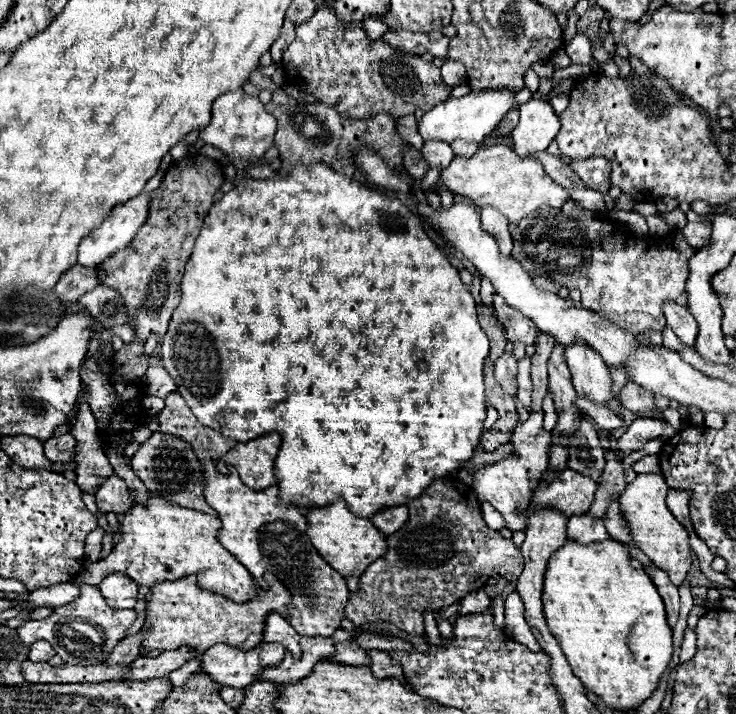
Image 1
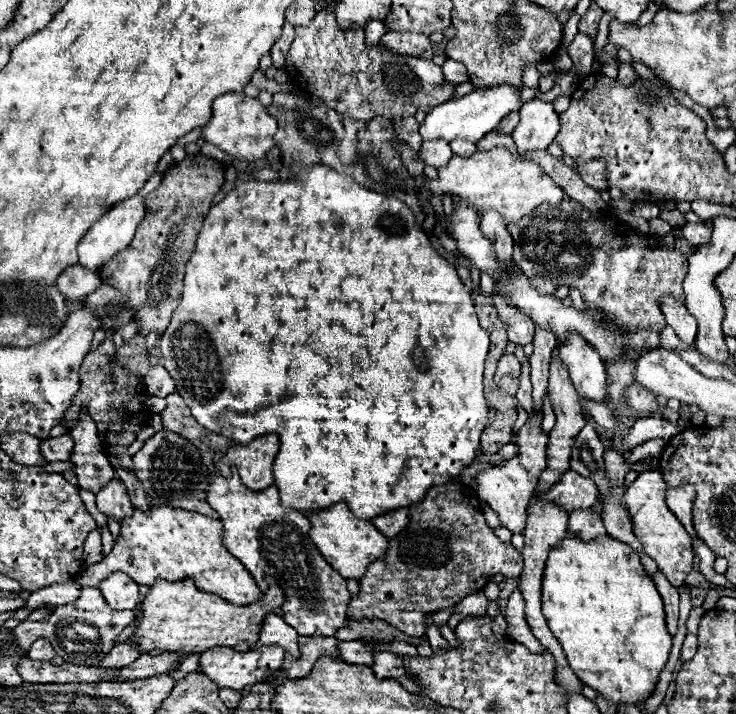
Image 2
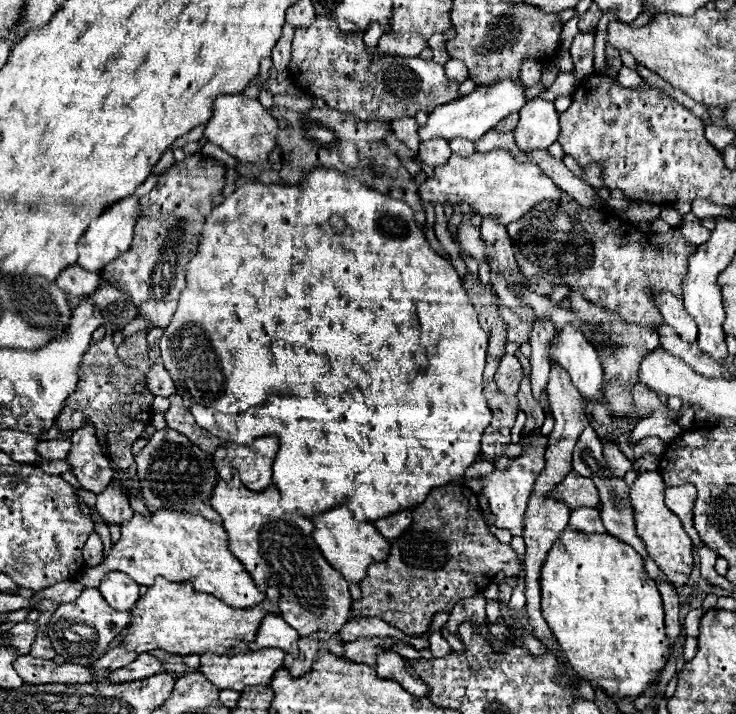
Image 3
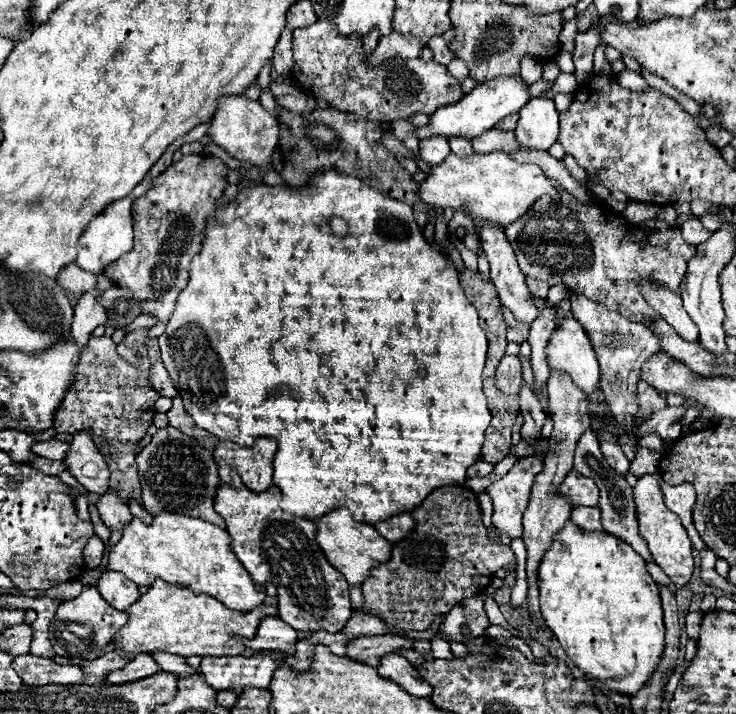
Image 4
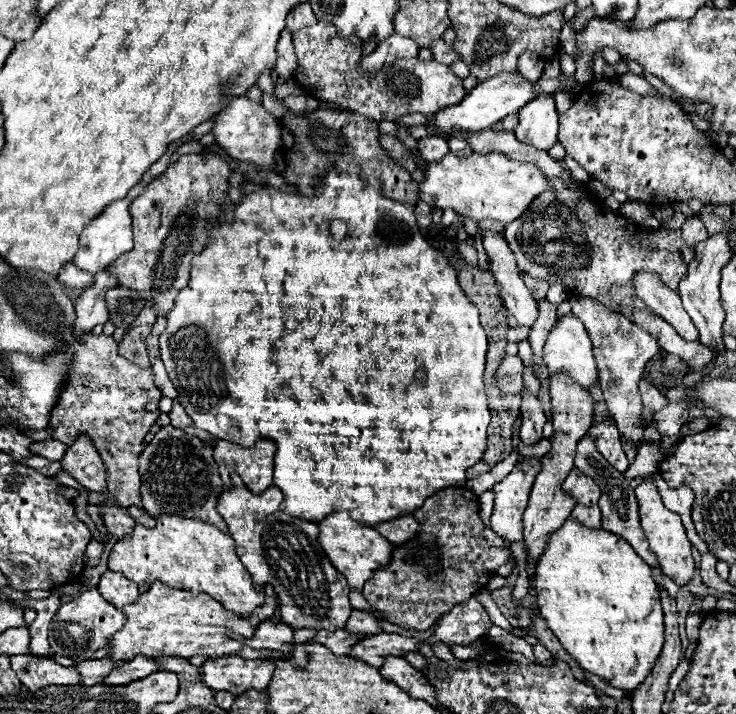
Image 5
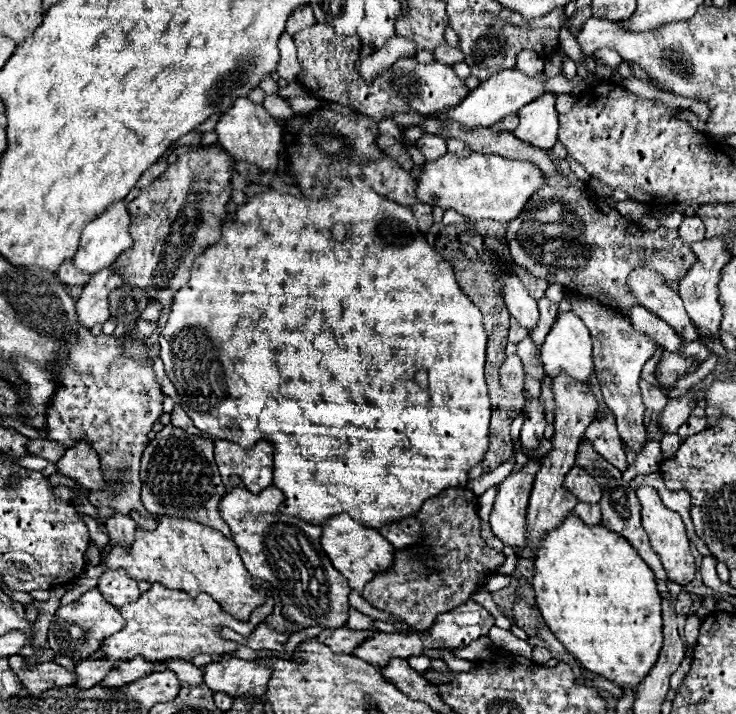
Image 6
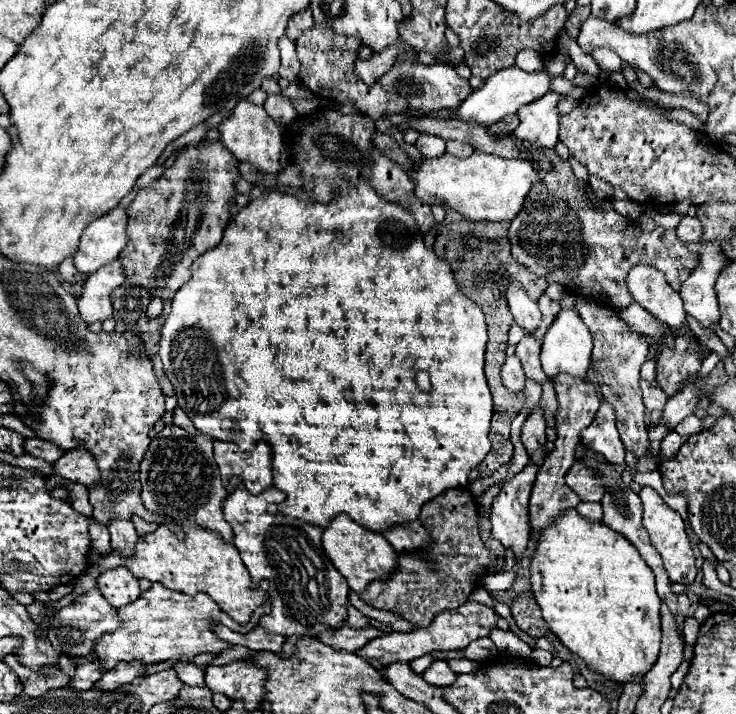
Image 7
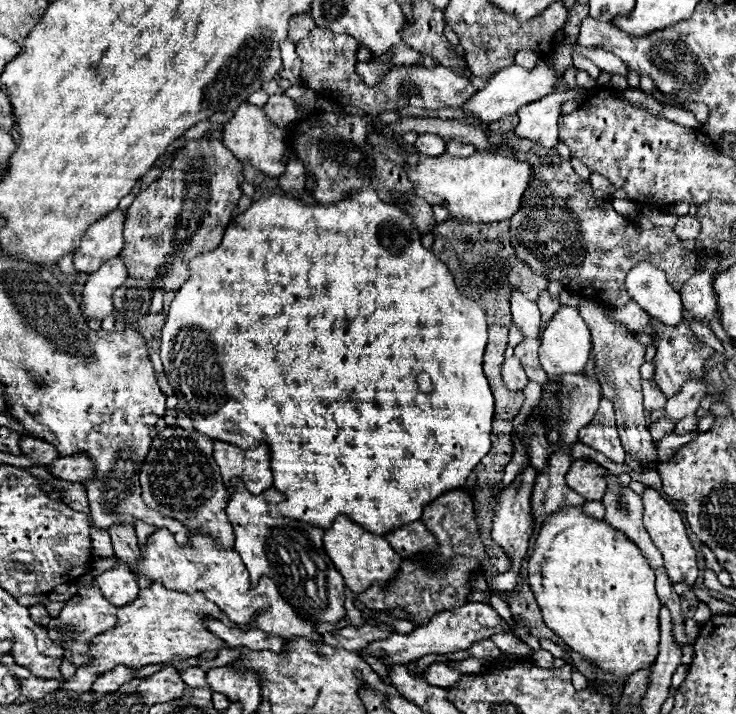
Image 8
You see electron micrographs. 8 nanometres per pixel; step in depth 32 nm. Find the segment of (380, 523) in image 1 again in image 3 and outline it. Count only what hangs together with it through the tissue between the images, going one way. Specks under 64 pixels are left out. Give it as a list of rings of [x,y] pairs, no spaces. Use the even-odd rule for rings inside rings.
[[[400,510],[400,512],[390,514],[390,516],[386,516],[386,518],[374,520],[374,526],[376,526],[376,528],[380,530],[380,534],[386,536],[388,540],[398,538],[410,524],[412,524],[410,510]]]

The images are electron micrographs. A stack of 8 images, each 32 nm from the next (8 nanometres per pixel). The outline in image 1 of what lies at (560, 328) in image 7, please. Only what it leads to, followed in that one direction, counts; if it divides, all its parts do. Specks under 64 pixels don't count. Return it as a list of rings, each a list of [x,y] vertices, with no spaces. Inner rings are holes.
[[[574,342],[564,350],[564,356],[578,396],[590,398],[594,404],[608,404],[614,400],[610,370],[592,348]]]

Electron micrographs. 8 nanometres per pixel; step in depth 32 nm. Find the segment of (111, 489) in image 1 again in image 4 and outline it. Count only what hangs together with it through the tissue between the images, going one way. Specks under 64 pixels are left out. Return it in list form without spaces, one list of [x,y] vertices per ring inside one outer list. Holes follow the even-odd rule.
[[[106,490],[100,496],[96,508],[98,508],[104,524],[108,528],[116,528],[118,532],[122,532],[122,528],[132,522],[132,514],[128,510],[128,504],[124,500],[120,500],[118,492],[114,492],[114,490]]]

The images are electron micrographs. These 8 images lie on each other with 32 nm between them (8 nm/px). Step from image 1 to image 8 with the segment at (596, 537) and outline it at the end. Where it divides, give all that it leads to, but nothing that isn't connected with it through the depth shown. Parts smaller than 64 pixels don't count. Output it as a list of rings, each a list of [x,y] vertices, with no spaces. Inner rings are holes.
[[[586,502],[586,504],[582,504],[580,506],[580,510],[586,514],[586,516],[590,516],[590,518],[594,518],[594,520],[602,520],[604,518],[604,506],[602,506],[602,502]]]

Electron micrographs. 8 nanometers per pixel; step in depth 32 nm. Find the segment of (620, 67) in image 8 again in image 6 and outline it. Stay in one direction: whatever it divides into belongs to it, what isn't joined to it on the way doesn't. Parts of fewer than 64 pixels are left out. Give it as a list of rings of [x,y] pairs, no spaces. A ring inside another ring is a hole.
[[[608,48],[596,50],[596,52],[594,52],[594,58],[600,58],[600,60],[602,60],[606,66],[610,66],[610,68],[616,68],[616,66],[622,62],[620,54],[614,52],[614,50],[608,50]]]

